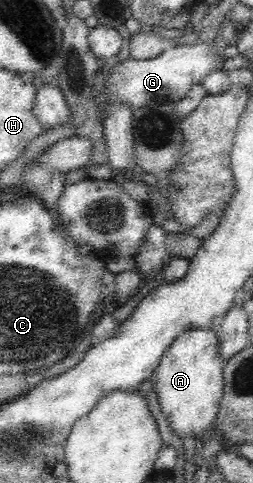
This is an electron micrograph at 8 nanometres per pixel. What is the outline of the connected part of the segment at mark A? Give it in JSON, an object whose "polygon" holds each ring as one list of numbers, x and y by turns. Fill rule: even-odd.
{"polygon":[[214,330,178,335,161,357,156,369,154,392,170,429,180,438,195,438,215,423,224,392,224,364]]}

